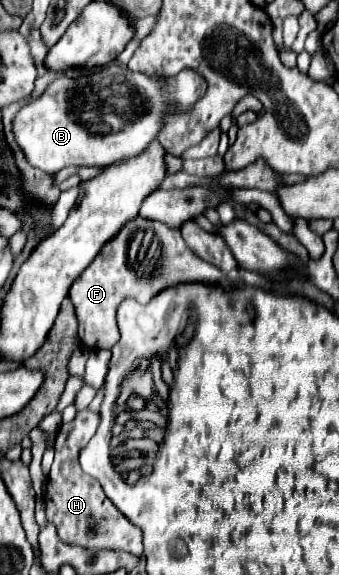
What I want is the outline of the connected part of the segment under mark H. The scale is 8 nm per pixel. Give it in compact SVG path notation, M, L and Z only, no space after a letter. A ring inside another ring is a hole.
M88 409L78 411L74 421L62 423L56 433L56 457L48 473L46 485L46 517L56 525L58 537L68 545L80 545L86 549L118 549L134 555L142 555L142 531L134 527L116 507L106 499L100 483L90 479L78 465L78 451L96 433L100 415Z

